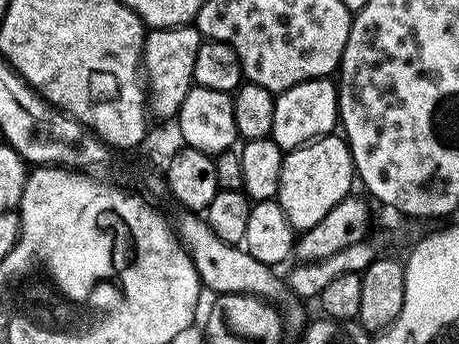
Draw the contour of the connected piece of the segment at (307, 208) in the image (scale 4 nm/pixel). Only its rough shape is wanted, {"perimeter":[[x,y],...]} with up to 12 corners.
{"perimeter":[[340,134],[284,152],[278,203],[294,230],[353,191]]}

